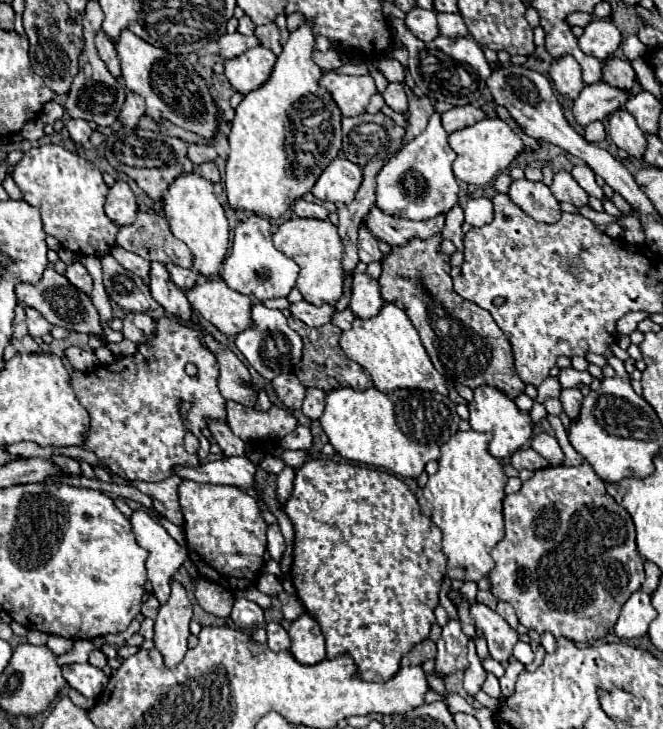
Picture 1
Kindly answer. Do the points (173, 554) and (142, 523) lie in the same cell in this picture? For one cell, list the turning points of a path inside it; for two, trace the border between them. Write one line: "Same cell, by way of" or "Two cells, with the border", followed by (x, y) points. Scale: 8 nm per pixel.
Same cell, by way of (164, 551)

